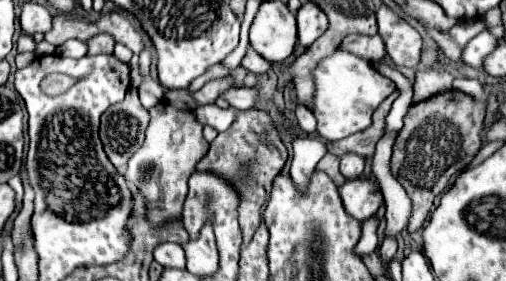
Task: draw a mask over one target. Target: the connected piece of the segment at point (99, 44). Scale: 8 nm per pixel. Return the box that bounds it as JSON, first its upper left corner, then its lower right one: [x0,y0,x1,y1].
[88,34,114,54]

